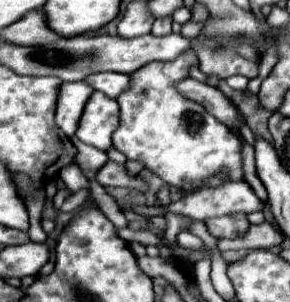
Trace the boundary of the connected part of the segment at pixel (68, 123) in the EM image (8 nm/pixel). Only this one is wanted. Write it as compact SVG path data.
M66 82L60 86L56 100L56 124L66 136L74 136L82 108L90 94L92 88L88 88L86 82Z

